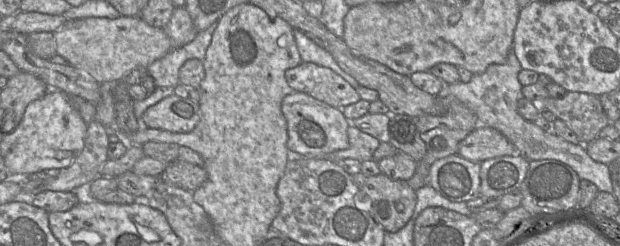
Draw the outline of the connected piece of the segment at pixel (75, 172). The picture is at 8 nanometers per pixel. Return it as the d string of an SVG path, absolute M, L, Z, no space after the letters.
M97 120L87 124L85 144L79 156L57 176L43 180L25 180L22 191L37 195L43 191L73 191L99 177L100 168L108 160L109 137Z

